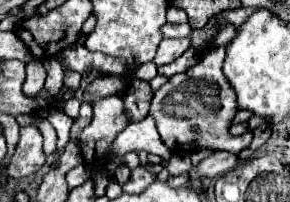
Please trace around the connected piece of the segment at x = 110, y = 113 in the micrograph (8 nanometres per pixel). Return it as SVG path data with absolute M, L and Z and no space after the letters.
M105 96L93 104L93 120L83 128L79 136L81 156L85 164L91 166L95 158L103 158L115 140L115 136L129 124L123 110L123 100L119 96Z

